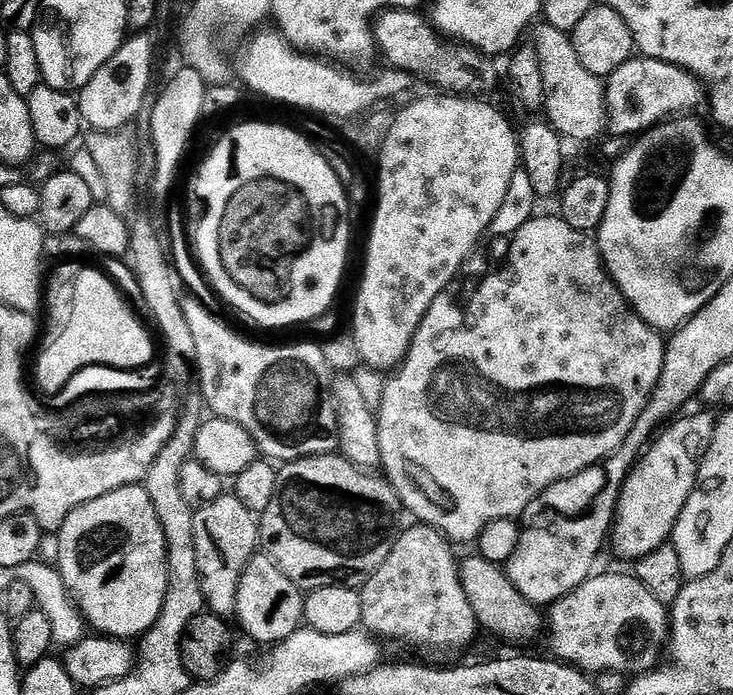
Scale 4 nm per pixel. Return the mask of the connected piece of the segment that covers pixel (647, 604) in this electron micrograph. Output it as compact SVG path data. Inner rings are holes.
M608 572L605 576L593 574L584 580L574 591L551 605L552 640L563 661L588 674L607 672L623 673L625 677L635 678L653 671L656 659L660 656L660 644L667 645L670 640L670 612L635 575L623 576L620 572Z

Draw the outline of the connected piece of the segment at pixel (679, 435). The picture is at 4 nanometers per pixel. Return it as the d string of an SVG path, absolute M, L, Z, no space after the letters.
M706 414L679 420L669 423L647 445L618 493L619 511L628 512L629 561L641 560L643 556L669 543L674 526L689 500L689 494L696 487L700 458L711 439L714 420Z

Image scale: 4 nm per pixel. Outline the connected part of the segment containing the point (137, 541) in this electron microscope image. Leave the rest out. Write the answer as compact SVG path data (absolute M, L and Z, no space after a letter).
M131 484L78 506L66 517L55 540L55 567L59 569L69 596L83 613L89 629L97 628L101 637L128 642L131 636L141 637L156 624L166 595L167 545L164 531L156 521L152 500L141 485Z

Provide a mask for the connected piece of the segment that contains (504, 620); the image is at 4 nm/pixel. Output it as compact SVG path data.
M473 556L460 564L460 584L466 591L476 623L484 631L510 643L526 644L536 639L542 630L539 607L526 599L514 586L507 573L499 566Z

